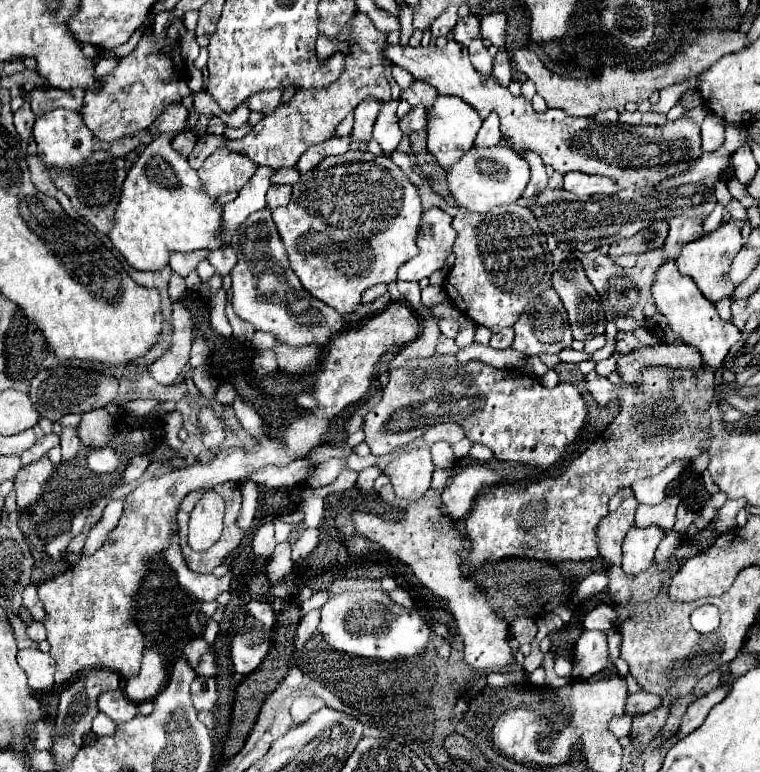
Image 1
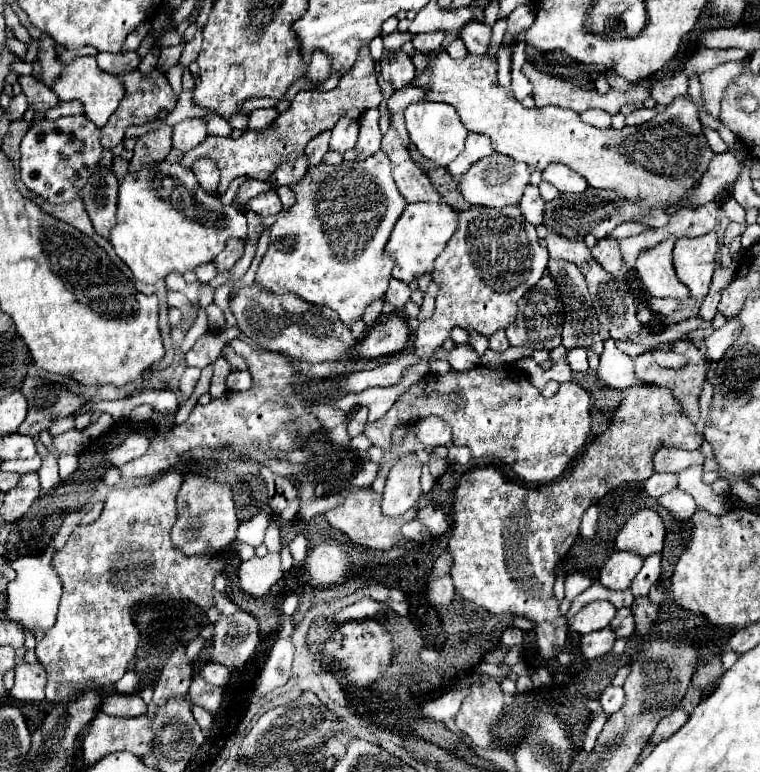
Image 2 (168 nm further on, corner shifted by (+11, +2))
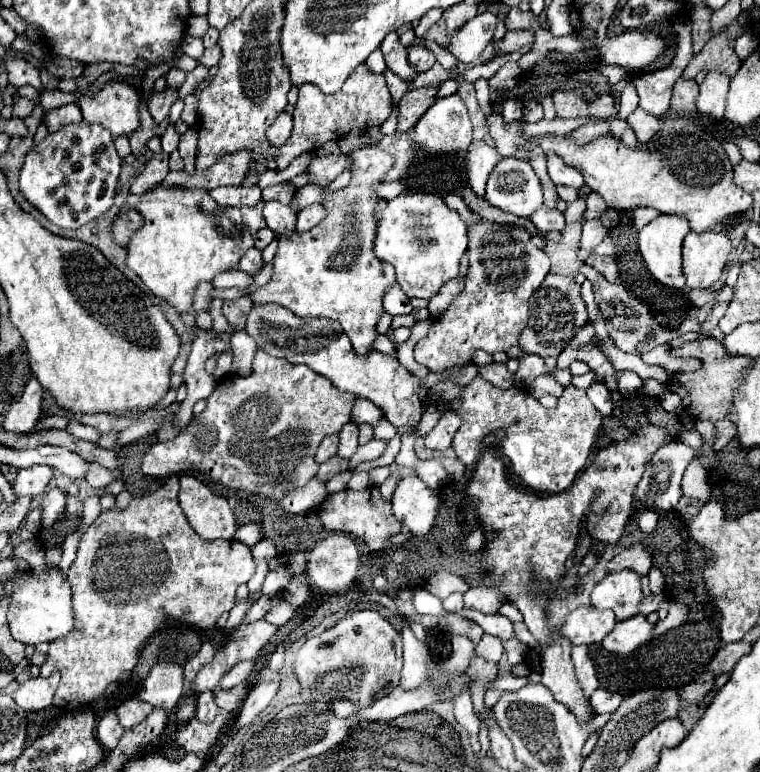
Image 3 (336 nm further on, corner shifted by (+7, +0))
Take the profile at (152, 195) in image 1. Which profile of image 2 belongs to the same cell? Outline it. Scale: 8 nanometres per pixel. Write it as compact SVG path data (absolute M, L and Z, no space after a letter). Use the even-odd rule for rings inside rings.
M169 162L145 164L137 178L131 174L125 176L125 180L119 184L117 218L119 222L113 226L109 242L113 244L117 256L131 268L135 278L143 284L155 284L157 280L163 280L173 272L185 274L187 270L195 270L201 264L213 262L231 238L245 238L247 234L247 220L243 210L235 206L225 206L223 212L221 200L211 194L207 196L207 192L201 188L199 180L191 170L185 170L181 164Z

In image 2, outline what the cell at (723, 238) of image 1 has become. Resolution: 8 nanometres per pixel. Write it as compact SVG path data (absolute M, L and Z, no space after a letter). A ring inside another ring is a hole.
M707 232L699 238L679 238L673 250L677 278L689 288L691 296L703 300L715 270L719 250L717 232Z

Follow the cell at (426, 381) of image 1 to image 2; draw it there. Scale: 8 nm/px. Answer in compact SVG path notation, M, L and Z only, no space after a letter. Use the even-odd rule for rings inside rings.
M475 366L465 372L449 370L443 376L429 374L429 378L423 378L415 386L411 386L399 400L393 404L393 408L377 422L365 426L365 434L373 442L373 446L389 448L391 446L391 432L399 424L415 424L419 418L425 416L439 416L453 428L453 444L455 446L467 446L473 454L473 458L489 458L501 464L507 464L515 470L515 474L527 482L527 484L551 484L555 482L571 464L571 460L581 452L581 448L587 444L587 438L591 436L591 396L589 392L573 382L561 384L559 392L551 398L545 398L539 394L539 390L527 380L527 374L521 368L487 368L487 366Z

